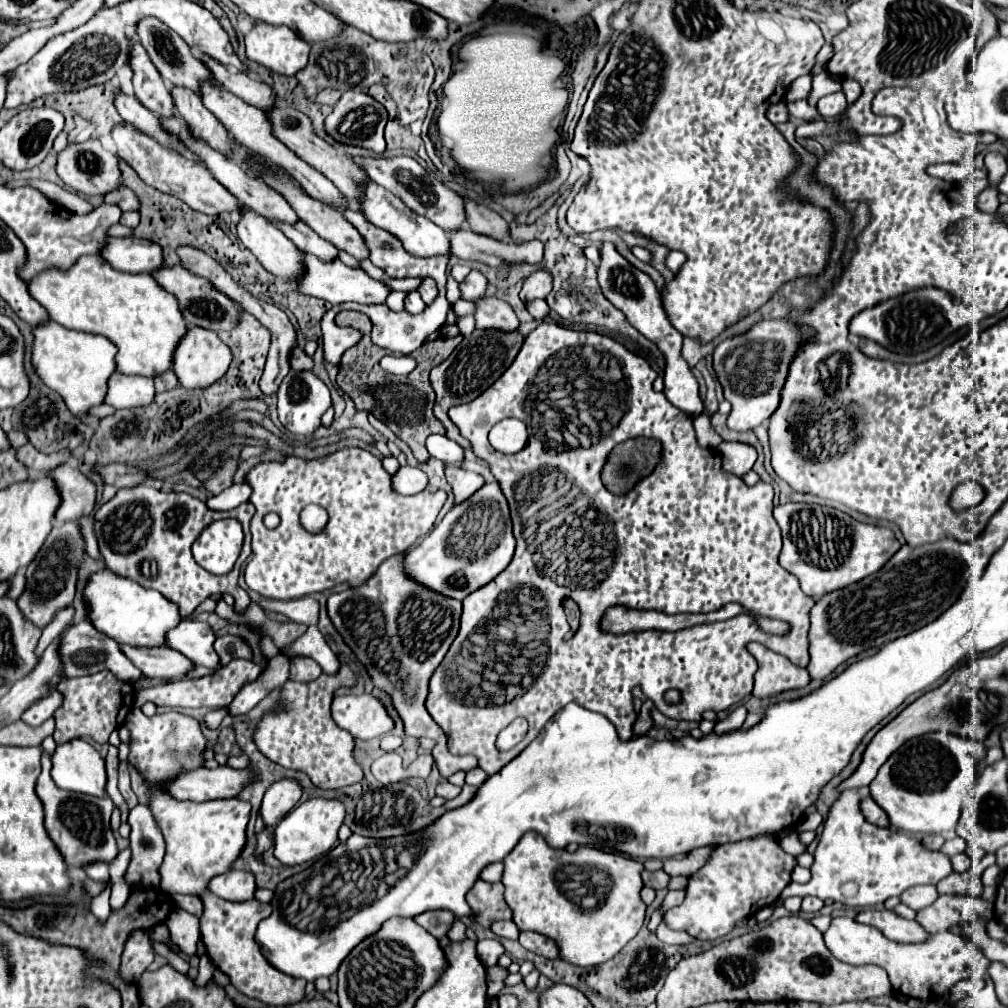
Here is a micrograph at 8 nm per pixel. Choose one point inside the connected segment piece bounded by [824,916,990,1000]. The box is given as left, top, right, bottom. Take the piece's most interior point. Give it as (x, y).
(927, 970)

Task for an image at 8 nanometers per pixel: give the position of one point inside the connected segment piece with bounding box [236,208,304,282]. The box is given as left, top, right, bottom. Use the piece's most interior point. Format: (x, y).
(275, 252)

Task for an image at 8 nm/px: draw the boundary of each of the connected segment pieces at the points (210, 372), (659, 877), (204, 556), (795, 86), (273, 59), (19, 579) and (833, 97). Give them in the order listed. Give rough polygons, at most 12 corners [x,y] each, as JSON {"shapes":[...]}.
{"shapes":[[[190,326],[172,370],[184,388],[226,374],[232,352],[214,330]],[[663,869],[642,872],[646,886],[654,890],[666,888],[670,876]],[[218,520],[194,542],[196,562],[230,572],[242,548],[242,526]],[[800,76],[788,88],[786,100],[808,98],[810,76]],[[258,22],[246,54],[272,72],[294,76],[310,44],[288,26]],[[20,570],[8,588],[8,598],[24,592],[24,572]],[[844,94],[820,98],[822,116],[840,116],[846,110]]]}

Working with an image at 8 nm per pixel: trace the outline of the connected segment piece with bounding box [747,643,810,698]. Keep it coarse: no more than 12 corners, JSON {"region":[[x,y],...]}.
{"region":[[762,644],[758,660],[754,696],[766,698],[810,682],[806,668]]}

